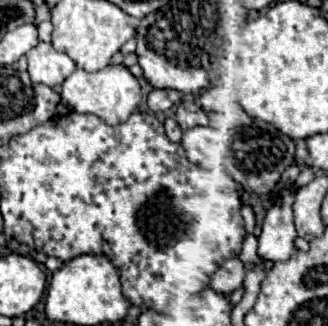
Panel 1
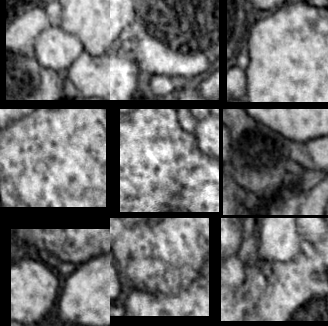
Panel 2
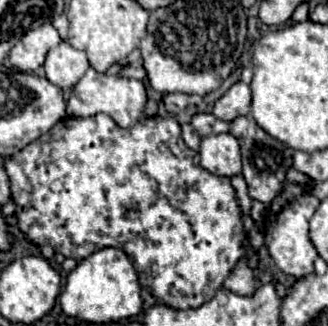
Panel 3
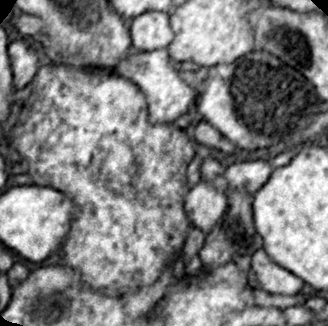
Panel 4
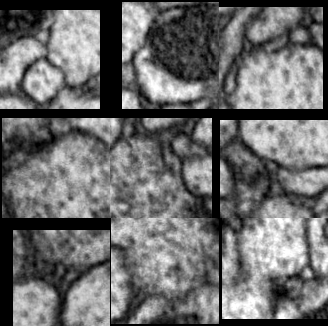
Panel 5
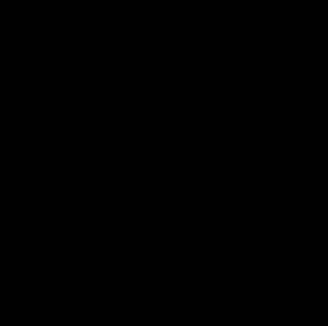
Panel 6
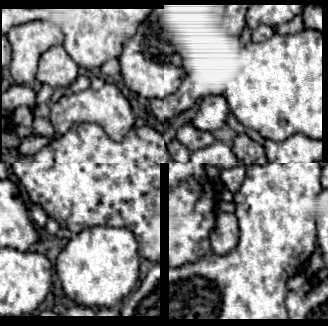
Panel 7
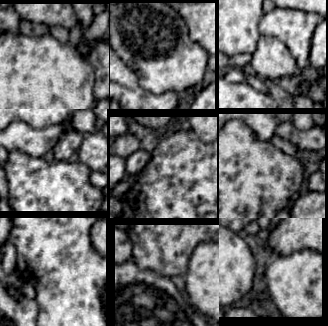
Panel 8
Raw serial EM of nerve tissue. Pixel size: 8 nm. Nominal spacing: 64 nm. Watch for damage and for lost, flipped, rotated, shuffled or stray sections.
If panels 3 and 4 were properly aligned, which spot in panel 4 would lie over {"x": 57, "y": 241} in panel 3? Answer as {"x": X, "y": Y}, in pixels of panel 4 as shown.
{"x": 26, "y": 154}

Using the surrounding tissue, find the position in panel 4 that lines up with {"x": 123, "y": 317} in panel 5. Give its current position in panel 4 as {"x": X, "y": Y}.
{"x": 37, "y": 263}

